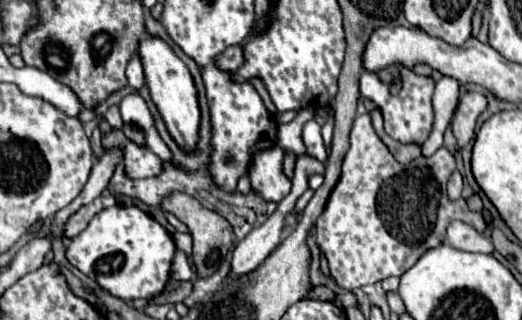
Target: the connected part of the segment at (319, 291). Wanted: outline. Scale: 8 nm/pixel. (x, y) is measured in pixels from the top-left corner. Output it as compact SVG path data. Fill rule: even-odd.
M317 286L313 288L308 296L312 300L332 301L334 293L327 286Z

